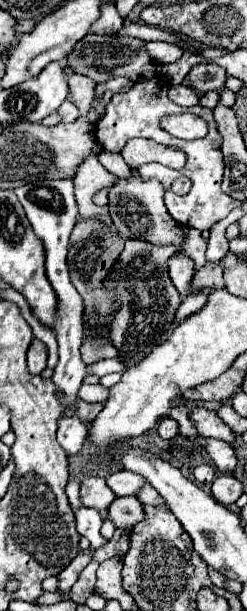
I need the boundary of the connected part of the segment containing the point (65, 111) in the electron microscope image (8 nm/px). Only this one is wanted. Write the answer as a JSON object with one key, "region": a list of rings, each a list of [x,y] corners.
{"region":[[[63,101],[63,105],[57,109],[57,113],[59,113],[59,117],[61,117],[61,121],[75,121],[77,119],[77,107],[71,103],[71,101]]]}

